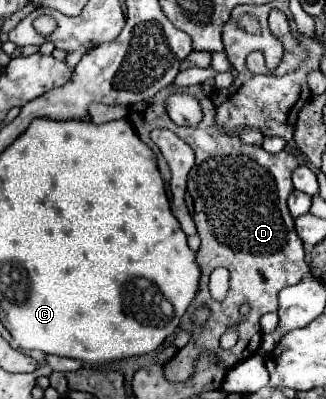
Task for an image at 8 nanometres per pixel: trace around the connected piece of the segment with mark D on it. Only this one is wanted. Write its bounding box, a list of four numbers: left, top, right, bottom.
[128,83,308,383]

